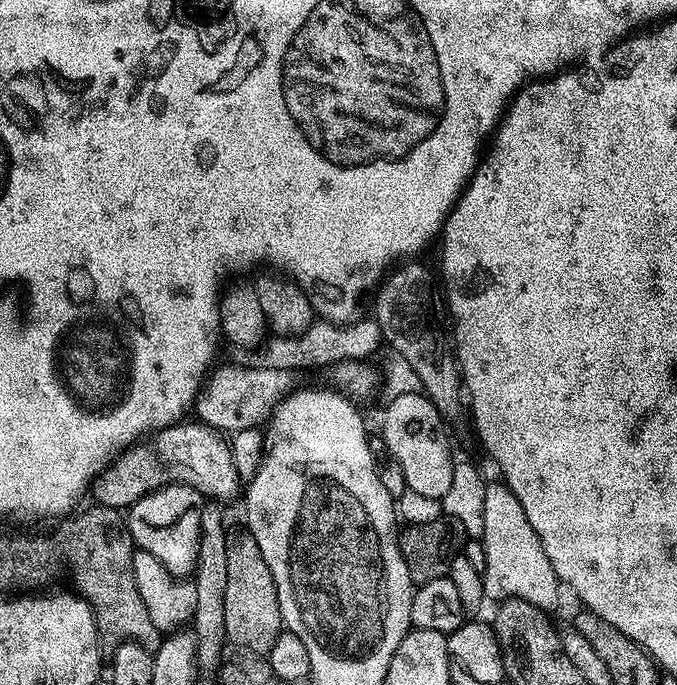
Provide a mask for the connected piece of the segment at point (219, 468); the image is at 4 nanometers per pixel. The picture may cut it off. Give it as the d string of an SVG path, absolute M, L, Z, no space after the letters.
M203 422L188 423L171 424L169 428L163 428L160 432L152 433L151 436L141 439L120 453L94 481L90 492L91 495L96 495L94 497L95 503L127 510L133 504L137 504L144 496L149 496L151 492L157 492L159 488L165 488L167 484L189 484L191 488L200 491L201 497L212 502L232 500L236 495L237 499L242 492L242 481L238 470L234 468L231 443L209 424Z

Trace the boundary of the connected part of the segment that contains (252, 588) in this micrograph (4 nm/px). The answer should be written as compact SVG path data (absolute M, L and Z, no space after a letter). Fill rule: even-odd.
M247 527L232 528L226 538L226 614L224 615L224 634L229 645L243 648L249 652L267 654L274 645L275 639L284 628L284 619L278 606L278 590L274 586L274 574L270 574L270 566L266 566L266 558L262 558L262 550L258 550L258 542L254 542L254 534L250 534Z

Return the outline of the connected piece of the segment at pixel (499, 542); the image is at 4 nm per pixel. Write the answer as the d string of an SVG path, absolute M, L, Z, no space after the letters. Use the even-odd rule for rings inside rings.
M486 483L483 523L485 597L492 602L525 600L545 610L558 607L562 593L560 580L554 574L554 566L550 566L550 558L546 558L546 550L542 550L538 534L534 534L534 526L530 526L530 518L526 518L526 510L522 510L522 502L518 502L507 484Z

